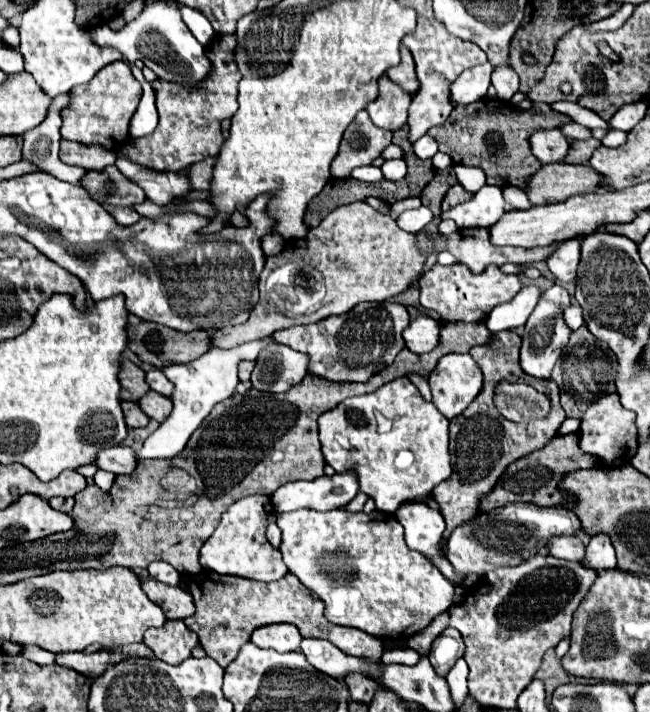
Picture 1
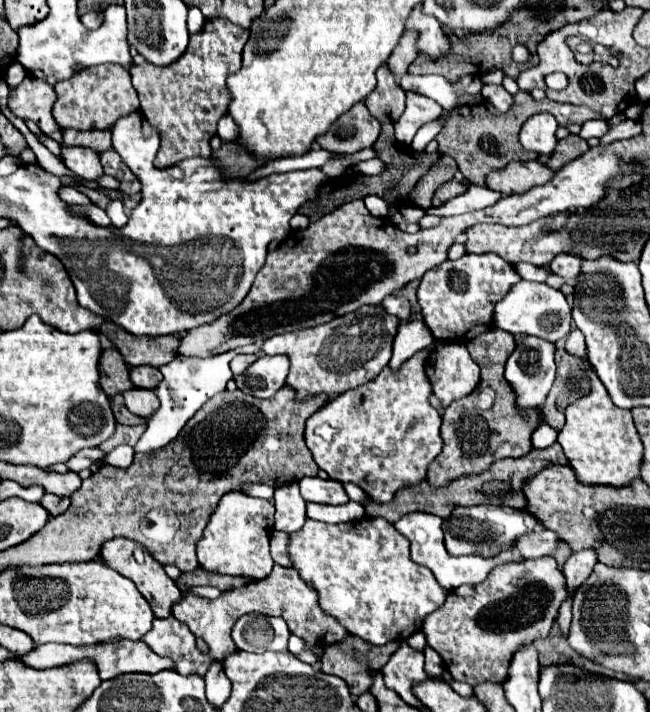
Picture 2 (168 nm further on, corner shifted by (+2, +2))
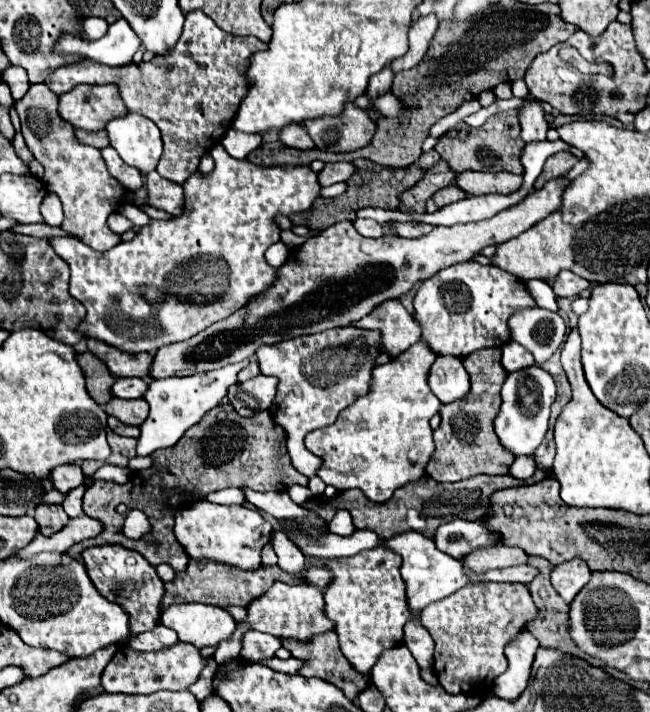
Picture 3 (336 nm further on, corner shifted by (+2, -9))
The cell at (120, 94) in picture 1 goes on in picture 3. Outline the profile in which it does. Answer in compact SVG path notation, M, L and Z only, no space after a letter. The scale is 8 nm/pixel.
M78 85L60 95L60 115L76 129L100 131L114 117L126 113L116 85Z

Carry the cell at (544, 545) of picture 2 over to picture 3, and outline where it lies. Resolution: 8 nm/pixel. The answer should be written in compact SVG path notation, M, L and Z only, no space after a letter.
M494 545L494 547L482 547L482 551L472 551L462 559L462 565L466 571L474 573L486 573L490 569L502 569L512 565L522 565L528 561L528 555L518 547L506 547L506 545Z

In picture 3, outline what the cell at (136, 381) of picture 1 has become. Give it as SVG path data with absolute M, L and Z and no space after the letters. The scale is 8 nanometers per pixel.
M84 351L80 355L76 355L78 365L84 371L86 377L86 391L90 393L90 397L98 403L98 405L106 405L110 401L110 387L114 383L114 377L110 375L110 371L104 367L104 363L90 355L90 351Z

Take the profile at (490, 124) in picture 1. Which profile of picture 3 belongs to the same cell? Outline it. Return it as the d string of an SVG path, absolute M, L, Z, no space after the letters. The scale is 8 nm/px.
M516 109L498 113L490 117L482 127L472 129L464 123L454 127L454 131L448 131L446 135L440 137L436 151L444 161L450 163L450 167L456 173L462 173L466 169L472 171L488 171L488 173L498 173L498 171L508 171L522 175L522 165L520 165L520 153L522 153L522 139L520 139L520 123L516 117Z

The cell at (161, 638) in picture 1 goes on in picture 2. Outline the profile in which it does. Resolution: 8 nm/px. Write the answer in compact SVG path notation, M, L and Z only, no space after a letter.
M174 616L154 620L152 630L142 638L142 642L146 642L156 654L170 656L174 660L174 670L180 674L204 676L214 662L208 654L198 652L196 636Z

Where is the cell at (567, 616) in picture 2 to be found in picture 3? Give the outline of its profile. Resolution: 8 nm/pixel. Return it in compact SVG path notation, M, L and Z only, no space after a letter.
M580 559L556 565L552 569L552 587L560 593L564 601L570 603L578 595L578 591L590 581L590 573L592 571L588 569L588 565Z

